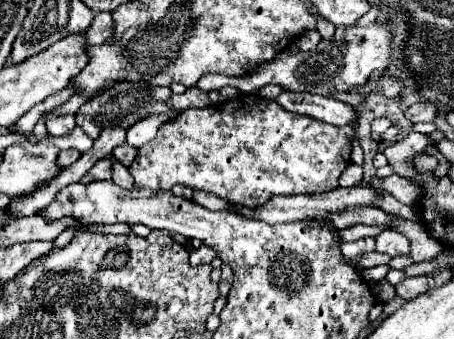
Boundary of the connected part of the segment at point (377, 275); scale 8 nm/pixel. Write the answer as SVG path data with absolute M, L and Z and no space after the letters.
M379 265L372 268L364 269L362 274L366 280L372 280L374 282L379 282L386 278L387 273L390 270L388 265Z

